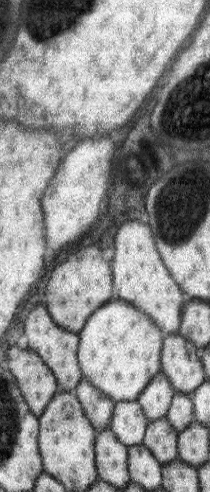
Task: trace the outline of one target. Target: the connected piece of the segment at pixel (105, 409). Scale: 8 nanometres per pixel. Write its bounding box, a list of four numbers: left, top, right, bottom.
[74,378,118,432]

